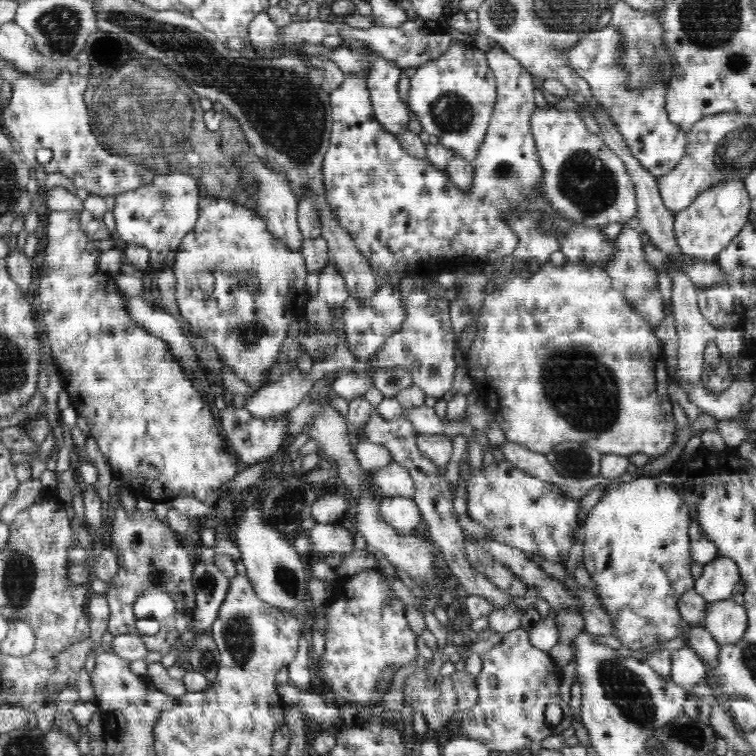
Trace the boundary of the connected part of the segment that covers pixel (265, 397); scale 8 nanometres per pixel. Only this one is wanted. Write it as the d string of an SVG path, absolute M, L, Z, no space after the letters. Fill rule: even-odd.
M296 365L288 369L275 382L260 387L246 400L245 408L254 417L273 419L297 407L302 399L310 392L316 380L302 374Z

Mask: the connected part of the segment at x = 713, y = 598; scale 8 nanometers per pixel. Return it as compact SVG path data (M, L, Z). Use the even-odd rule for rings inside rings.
M726 556L703 565L700 577L695 580L695 591L709 603L734 598L734 586L740 581L738 565Z

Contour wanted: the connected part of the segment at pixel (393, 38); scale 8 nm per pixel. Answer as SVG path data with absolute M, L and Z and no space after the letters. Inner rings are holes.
M418 17L415 21L408 20L399 27L376 24L370 28L360 29L352 28L343 21L341 24L342 30L338 34L344 41L354 39L366 42L376 54L395 62L402 69L422 66L430 60L436 60L438 56L442 56L442 53L448 50L448 46L454 41L448 32L442 32L441 21L422 17Z

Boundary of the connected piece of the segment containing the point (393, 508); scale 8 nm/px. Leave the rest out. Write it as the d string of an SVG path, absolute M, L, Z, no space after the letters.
M384 497L379 500L378 509L382 520L400 535L415 534L417 529L423 526L420 509L410 497Z

